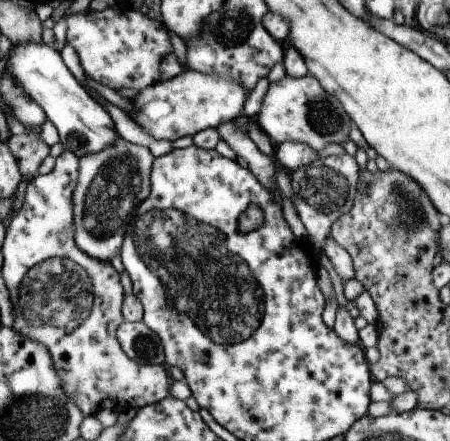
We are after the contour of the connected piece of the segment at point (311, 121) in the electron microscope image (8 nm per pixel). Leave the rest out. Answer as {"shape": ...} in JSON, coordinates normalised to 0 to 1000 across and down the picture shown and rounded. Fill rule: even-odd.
{"shape":[[[684,166],[667,177],[636,170],[624,184],[600,188],[567,272],[613,333],[633,322],[669,322],[707,347],[729,324],[758,329],[776,317],[778,265],[753,229]]]}

